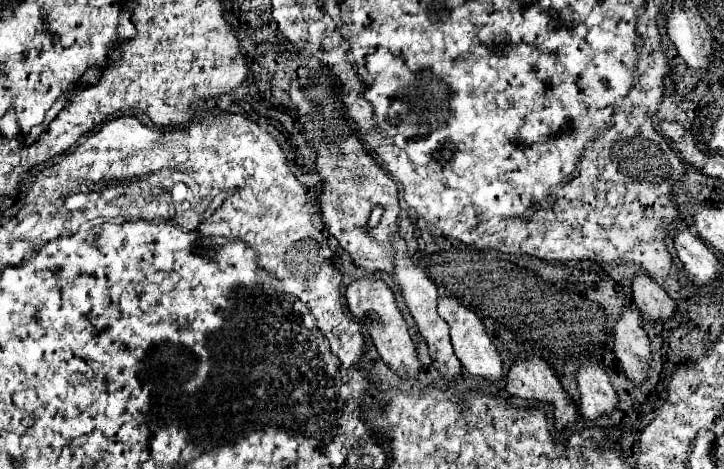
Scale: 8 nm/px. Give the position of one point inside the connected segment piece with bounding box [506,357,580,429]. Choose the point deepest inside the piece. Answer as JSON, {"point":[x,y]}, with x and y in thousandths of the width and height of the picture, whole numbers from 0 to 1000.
{"point":[735,806]}

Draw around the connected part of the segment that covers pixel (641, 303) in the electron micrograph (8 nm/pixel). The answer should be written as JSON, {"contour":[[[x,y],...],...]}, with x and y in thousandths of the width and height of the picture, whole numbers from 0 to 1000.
{"contour":[[[881,582],[873,595],[873,638],[892,684],[925,680],[934,655],[931,638],[925,638],[920,620],[890,582]]]}

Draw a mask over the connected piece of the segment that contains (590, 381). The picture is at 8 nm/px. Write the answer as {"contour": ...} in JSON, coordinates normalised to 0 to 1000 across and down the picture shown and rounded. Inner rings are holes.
{"contour":[[[809,765],[796,791],[801,834],[801,881],[812,893],[823,893],[831,881],[843,881],[851,868],[851,834],[845,829],[834,783],[823,765]]]}

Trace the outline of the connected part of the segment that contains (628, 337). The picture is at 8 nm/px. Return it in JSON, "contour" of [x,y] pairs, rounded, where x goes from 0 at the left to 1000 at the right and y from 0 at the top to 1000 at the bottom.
{"contour":[[[862,655],[848,693],[848,757],[862,787],[865,804],[876,817],[892,808],[892,787],[898,774],[898,727],[887,701],[884,663]]]}

